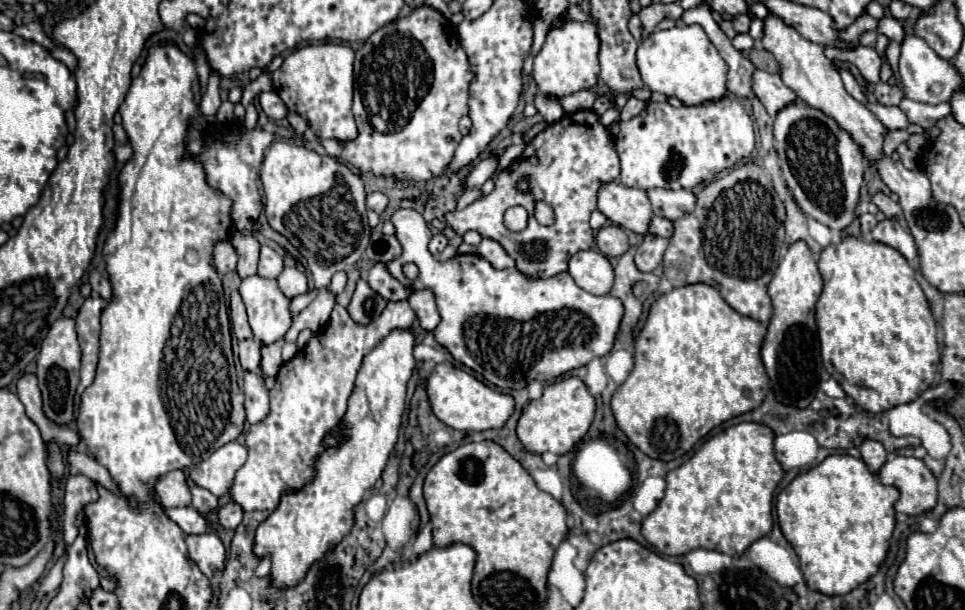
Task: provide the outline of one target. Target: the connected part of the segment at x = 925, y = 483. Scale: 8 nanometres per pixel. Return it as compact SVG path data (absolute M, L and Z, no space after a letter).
M891 456L879 470L879 480L899 490L897 512L915 516L937 504L937 480L919 458Z

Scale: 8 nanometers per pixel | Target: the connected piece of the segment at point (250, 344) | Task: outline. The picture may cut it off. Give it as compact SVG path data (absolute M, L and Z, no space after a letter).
M253 338L241 340L239 342L239 362L241 362L243 370L257 372L259 364L261 364L261 344L255 342Z

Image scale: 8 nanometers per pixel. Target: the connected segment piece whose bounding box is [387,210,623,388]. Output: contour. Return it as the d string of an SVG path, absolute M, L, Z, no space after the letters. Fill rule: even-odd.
M397 210L397 212L391 216L391 222L393 222L393 226L395 226L395 236L397 236L397 240L399 240L401 246L403 246L403 254L401 254L399 258L387 262L389 274L391 274L393 278L397 278L401 284L405 284L407 288L415 290L415 292L417 292L417 290L431 290L431 292L435 294L435 302L437 302L437 308L439 308L439 314L441 314L441 322L439 322L439 326L437 326L435 332L433 332L433 334L435 334L435 340L437 340L441 346L445 346L457 362L461 362L461 364L465 364L467 368L471 368L473 372L481 374L487 382L491 382L491 384L495 384L495 386L499 386L499 388L525 388L525 386L527 386L529 382L533 382L533 380L547 382L547 380L553 380L553 378L557 378L557 376L561 376L561 374L573 370L573 368L585 366L585 364L589 364L595 356L605 356L605 354L613 348L613 340L615 340L615 334L617 334L617 328L619 328L619 322L621 322L621 316L623 316L623 304L621 304L621 300L617 300L615 296L611 296L611 294L593 296L593 294L585 292L583 288L579 288L579 286L575 284L575 280L573 280L567 272L561 274L561 276L553 276L553 278L531 278L531 276L523 274L523 272L517 270L517 268L497 270L497 268L493 268L485 258L481 258L481 256L477 256L477 254L457 254L457 256L449 258L447 262L439 262L439 260L425 248L425 244L429 244L429 240L431 240L433 235L431 230L427 228L427 222L423 220L423 216L421 216L417 210ZM405 262L415 262L415 264L419 266L419 276L417 276L415 280L407 280L407 278L403 276L401 266L403 266Z

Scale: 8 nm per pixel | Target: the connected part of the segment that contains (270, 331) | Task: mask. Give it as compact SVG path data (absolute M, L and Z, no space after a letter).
M263 276L243 278L239 292L243 296L253 338L261 344L273 344L291 328L289 300L283 296L275 280Z

